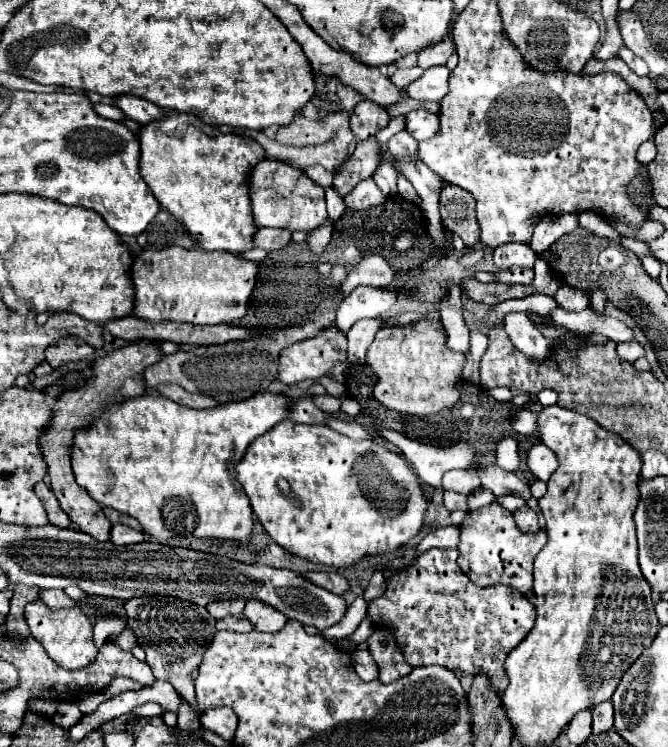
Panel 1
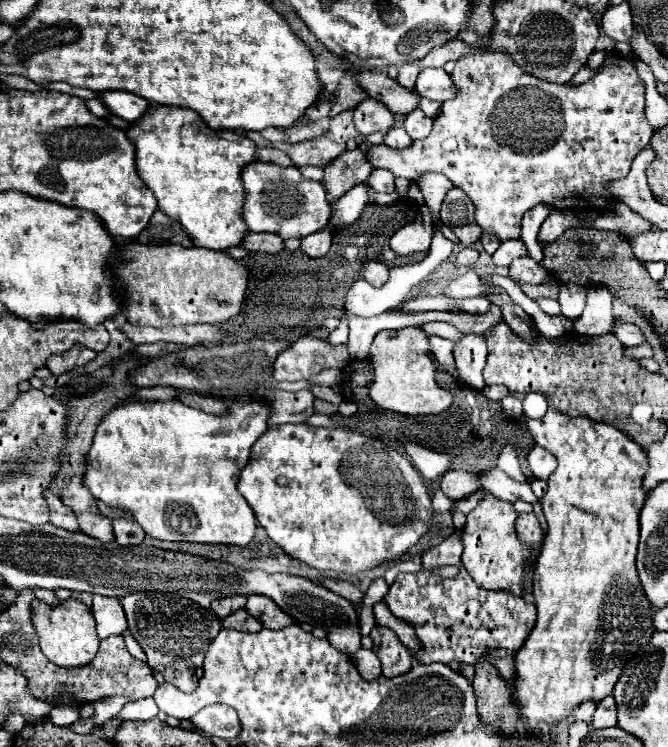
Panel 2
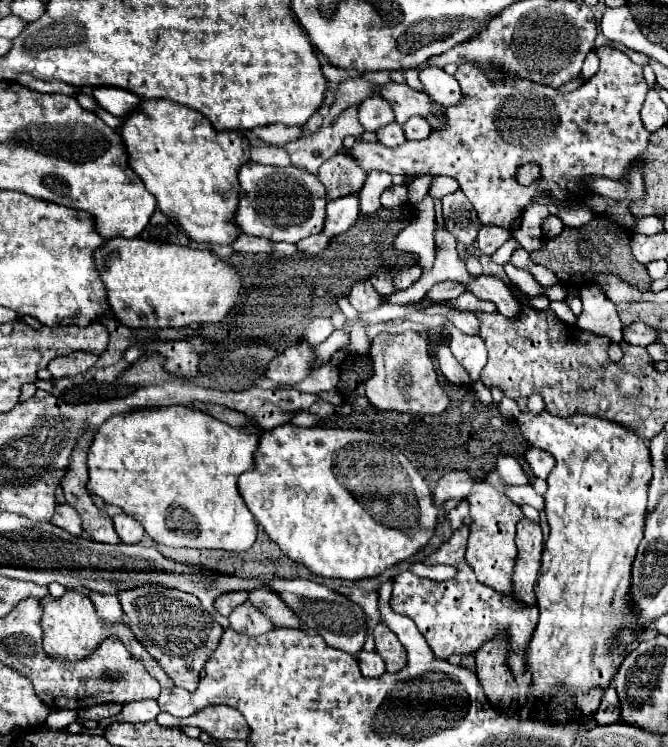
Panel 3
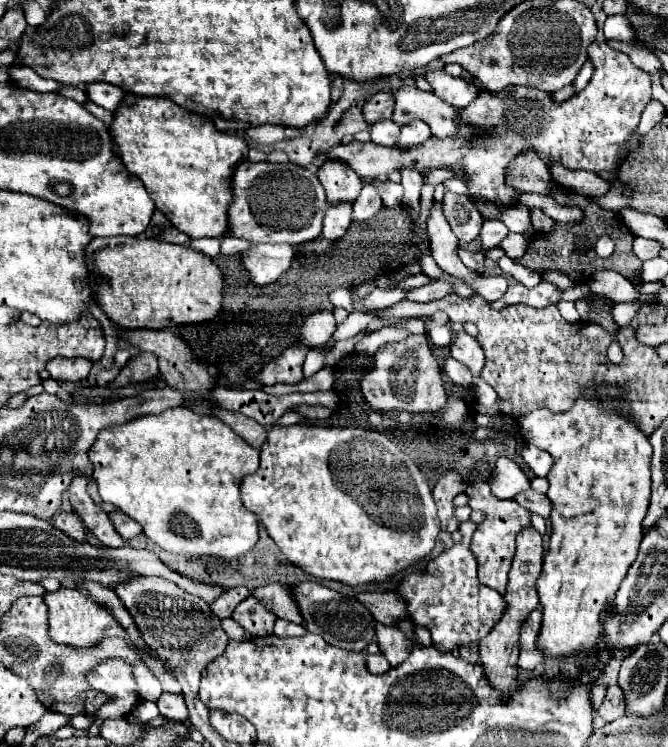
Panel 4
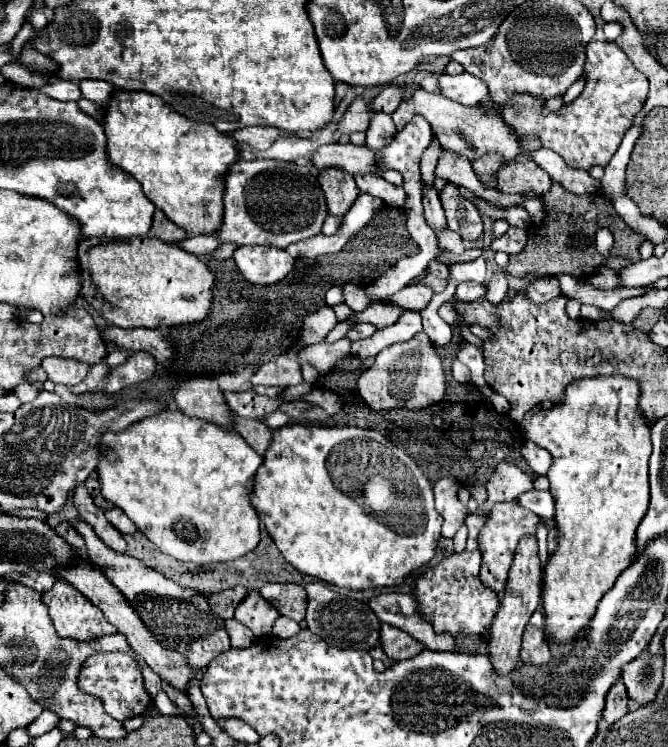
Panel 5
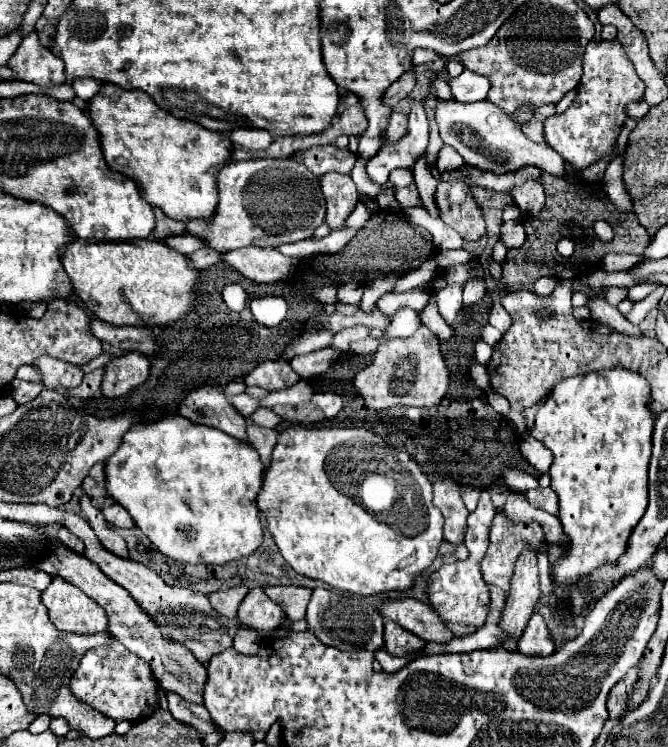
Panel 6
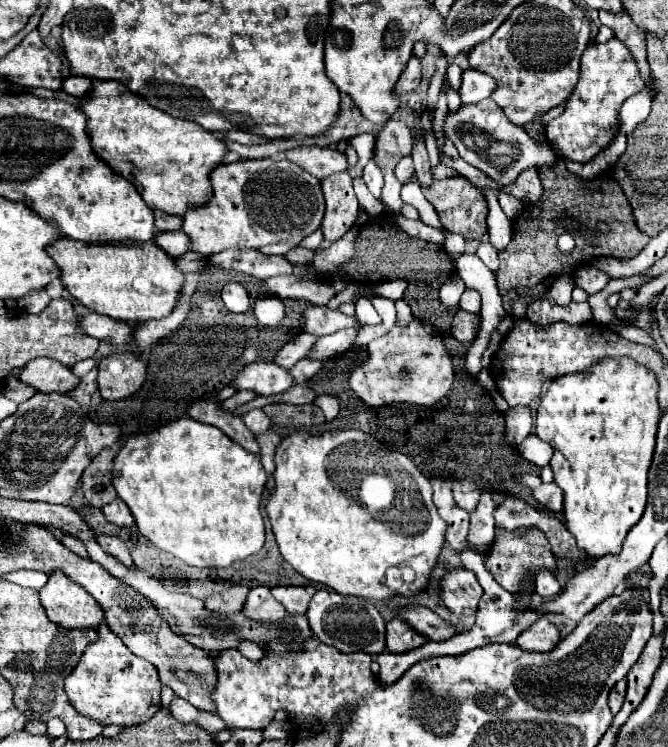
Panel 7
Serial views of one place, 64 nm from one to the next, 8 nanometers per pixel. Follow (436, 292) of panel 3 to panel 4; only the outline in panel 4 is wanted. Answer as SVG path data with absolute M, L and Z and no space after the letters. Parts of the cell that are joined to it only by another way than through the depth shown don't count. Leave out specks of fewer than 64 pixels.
M432 282L432 284L428 284L428 286L408 290L408 292L406 292L406 300L412 300L412 302L430 302L430 300L440 300L440 298L444 298L444 296L448 296L448 294L454 294L452 284Z

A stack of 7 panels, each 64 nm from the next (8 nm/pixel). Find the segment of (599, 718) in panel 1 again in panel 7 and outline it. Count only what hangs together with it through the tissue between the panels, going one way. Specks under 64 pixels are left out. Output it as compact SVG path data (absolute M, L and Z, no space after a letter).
M626 680L616 682L616 686L614 686L614 688L612 688L612 692L610 692L610 700L608 700L612 714L616 714L616 712L622 708L622 702L624 702L624 692L626 692Z

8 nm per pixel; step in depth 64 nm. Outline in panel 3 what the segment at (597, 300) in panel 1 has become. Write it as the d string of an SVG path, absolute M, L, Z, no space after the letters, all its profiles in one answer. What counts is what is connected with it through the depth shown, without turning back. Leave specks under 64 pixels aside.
M584 286L578 296L584 304L584 312L588 312L590 317L577 317L575 325L582 331L608 336L611 342L609 357L613 362L618 362L623 355L620 348L622 322L616 306L596 286Z

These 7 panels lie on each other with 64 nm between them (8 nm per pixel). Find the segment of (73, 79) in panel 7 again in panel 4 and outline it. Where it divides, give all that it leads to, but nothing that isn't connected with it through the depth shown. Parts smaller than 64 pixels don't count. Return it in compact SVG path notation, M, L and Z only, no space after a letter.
M104 82L86 84L86 96L88 96L88 100L92 98L94 104L98 104L110 112L114 112L118 108L120 100L124 100L122 88L116 88L114 84L104 84Z

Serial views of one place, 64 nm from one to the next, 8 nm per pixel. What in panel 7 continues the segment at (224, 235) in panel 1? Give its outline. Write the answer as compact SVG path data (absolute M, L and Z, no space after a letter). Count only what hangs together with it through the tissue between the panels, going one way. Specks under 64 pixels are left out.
M92 80L90 92L80 100L86 114L86 132L92 150L116 174L128 178L150 208L184 216L192 204L206 204L210 198L210 170L226 152L224 140L206 132L196 122L172 118L152 108L142 96L128 92L116 80Z

